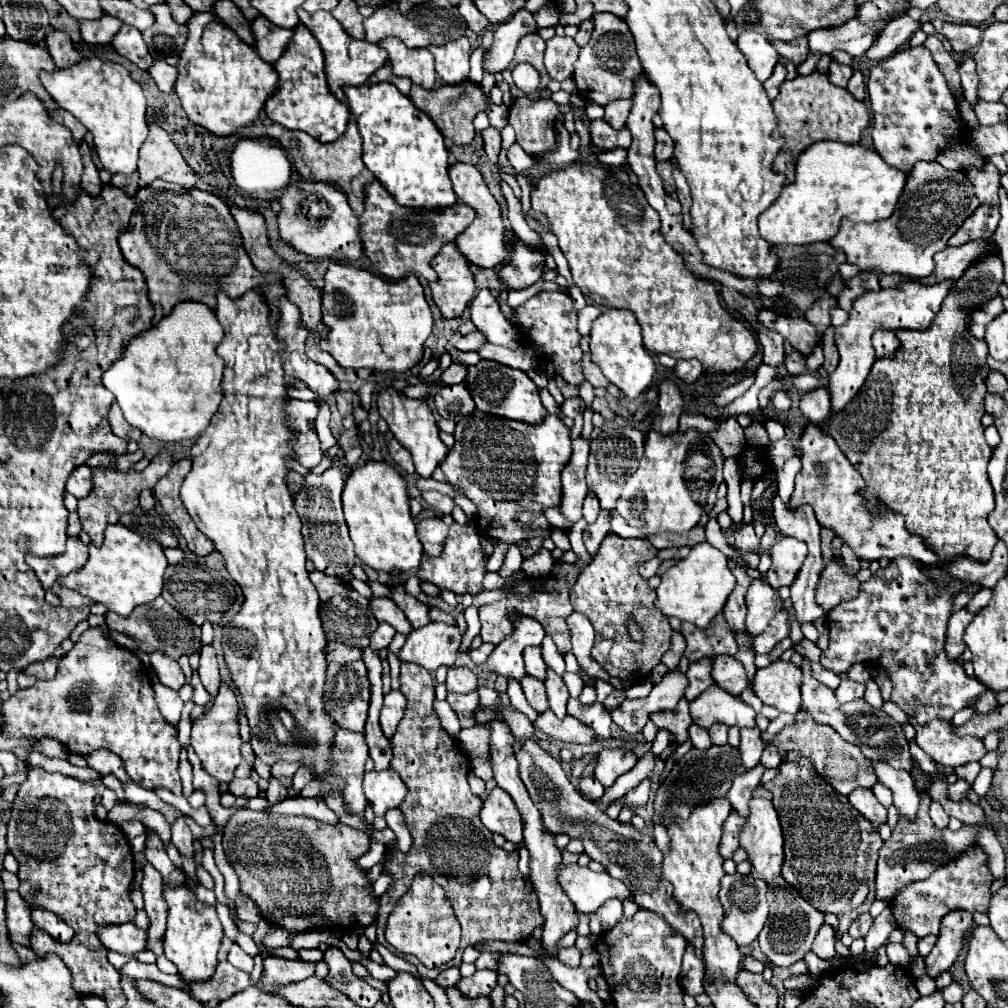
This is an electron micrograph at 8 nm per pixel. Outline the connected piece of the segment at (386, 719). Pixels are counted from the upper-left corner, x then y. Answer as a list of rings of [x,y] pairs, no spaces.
[[[390,692],[384,696],[384,706],[380,712],[380,726],[386,738],[392,738],[392,734],[396,732],[396,726],[400,722],[400,718],[404,716],[406,710],[406,698],[400,692]]]

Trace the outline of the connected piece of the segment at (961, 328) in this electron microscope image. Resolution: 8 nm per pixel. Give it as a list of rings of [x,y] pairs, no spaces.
[[[998,254],[986,256],[970,266],[962,278],[956,280],[954,290],[946,296],[942,312],[936,314],[932,326],[926,330],[898,330],[896,336],[902,342],[902,350],[890,358],[876,360],[866,384],[854,400],[840,410],[840,414],[820,424],[820,430],[836,440],[850,464],[864,476],[868,510],[880,510],[880,506],[884,506],[886,510],[902,514],[908,532],[920,536],[924,544],[936,552],[940,564],[948,564],[960,556],[986,562],[998,542],[998,536],[986,522],[994,508],[994,490],[986,474],[986,460],[992,456],[992,448],[986,446],[984,428],[980,424],[984,416],[988,346],[984,340],[968,336],[968,318],[978,304],[998,296],[998,286],[1004,280],[1002,272],[1004,268]]]

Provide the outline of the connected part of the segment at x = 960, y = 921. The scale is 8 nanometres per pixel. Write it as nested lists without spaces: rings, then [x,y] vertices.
[[[956,910],[944,916],[938,942],[934,950],[930,952],[930,956],[924,958],[926,974],[930,978],[938,978],[942,972],[950,970],[950,966],[956,962],[956,958],[964,950],[966,936],[972,930],[972,926],[974,926],[974,920],[972,920],[972,914],[968,912]]]

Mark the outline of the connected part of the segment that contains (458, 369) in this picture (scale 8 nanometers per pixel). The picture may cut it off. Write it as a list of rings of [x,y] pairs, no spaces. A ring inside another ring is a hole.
[[[452,360],[452,366],[444,370],[444,374],[440,376],[440,380],[442,380],[442,384],[452,384],[452,382],[464,382],[466,370],[468,370],[468,366],[466,366],[466,364],[462,364],[462,362],[454,362],[454,360]]]

